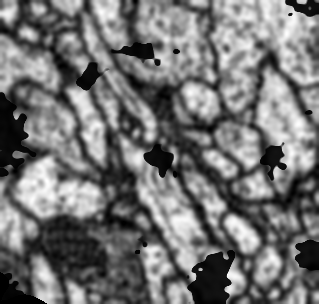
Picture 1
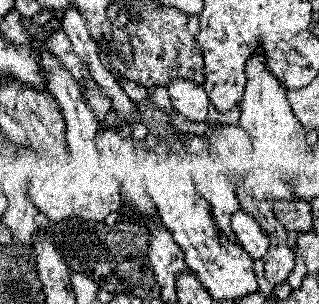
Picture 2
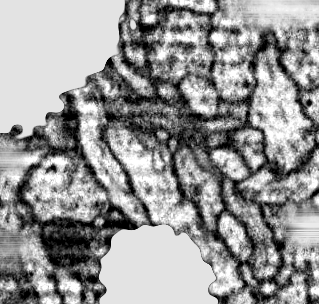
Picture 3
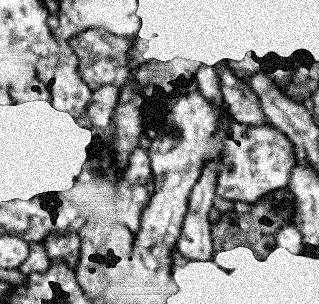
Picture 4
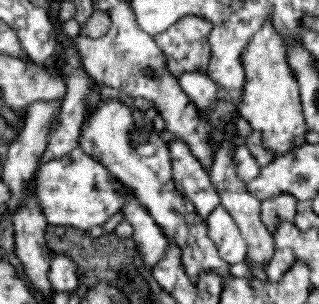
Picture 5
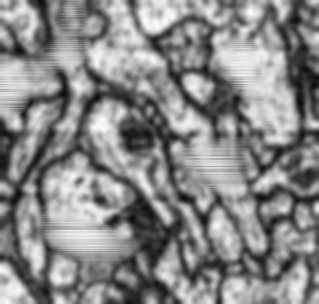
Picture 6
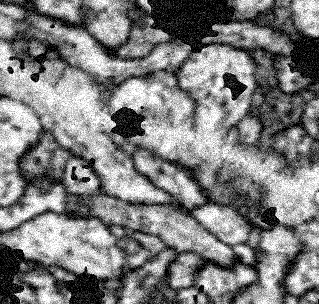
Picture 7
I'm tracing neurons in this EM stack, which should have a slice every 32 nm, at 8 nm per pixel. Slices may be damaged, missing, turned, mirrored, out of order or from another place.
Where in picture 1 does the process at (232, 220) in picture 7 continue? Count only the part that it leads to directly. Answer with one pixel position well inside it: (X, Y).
(248, 239)

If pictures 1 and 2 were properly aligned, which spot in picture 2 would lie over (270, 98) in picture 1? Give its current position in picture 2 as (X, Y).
(258, 99)

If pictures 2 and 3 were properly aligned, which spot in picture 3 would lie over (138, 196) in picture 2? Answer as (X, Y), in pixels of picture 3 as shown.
(126, 199)

